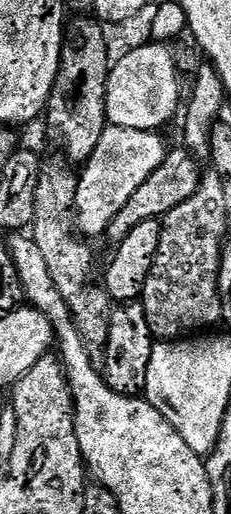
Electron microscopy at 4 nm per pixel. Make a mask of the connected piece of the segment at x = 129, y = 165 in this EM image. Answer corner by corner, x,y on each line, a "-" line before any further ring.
122,126
105,128
94,154
90,154
88,163
78,172
75,227
81,237
103,237
118,210
130,202
130,194
134,194
134,190
138,190
138,186
142,186
158,166
162,166
166,147
160,135
156,130
143,132

